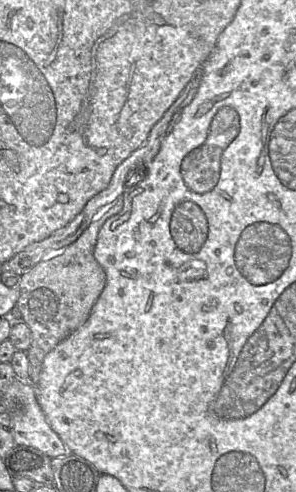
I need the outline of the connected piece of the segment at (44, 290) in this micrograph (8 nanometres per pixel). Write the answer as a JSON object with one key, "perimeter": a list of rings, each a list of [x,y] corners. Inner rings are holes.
{"perimeter":[[[120,197],[63,251],[42,260],[20,276],[17,307],[31,330],[31,345],[27,355],[29,382],[34,387],[39,382],[45,356],[86,322],[105,286],[106,276],[94,257],[94,248],[102,225],[108,218],[119,213],[122,208],[123,197]]]}

